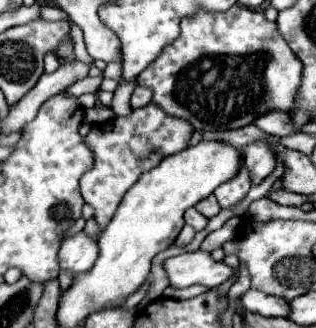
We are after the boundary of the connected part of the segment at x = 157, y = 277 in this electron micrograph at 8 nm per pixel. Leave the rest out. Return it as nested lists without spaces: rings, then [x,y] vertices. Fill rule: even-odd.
[[[172,245],[153,259],[150,272],[150,288],[141,302],[142,305],[146,306],[146,304],[162,297],[163,291],[170,285],[167,273],[163,268],[163,262],[170,257],[184,253],[186,250],[188,250],[187,247],[178,248]]]

